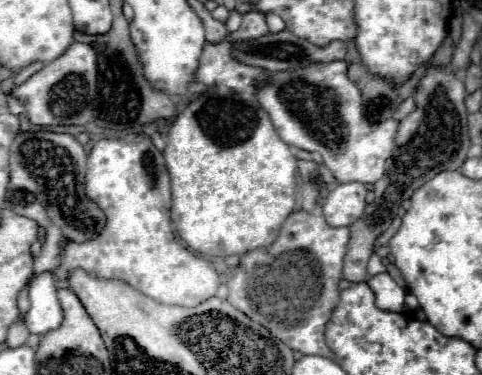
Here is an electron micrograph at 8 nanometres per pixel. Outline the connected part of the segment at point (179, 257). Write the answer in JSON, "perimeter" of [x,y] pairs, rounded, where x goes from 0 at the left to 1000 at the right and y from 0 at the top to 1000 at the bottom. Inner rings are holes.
{"perimeter":[[[303,357],[203,373],[183,416],[178,517],[212,549],[224,592],[195,645],[141,645],[129,709],[112,725],[133,752],[141,725],[174,715],[203,741],[249,741],[336,811],[411,816],[452,773],[444,704],[373,656],[353,592],[353,469],[336,405]]]}

